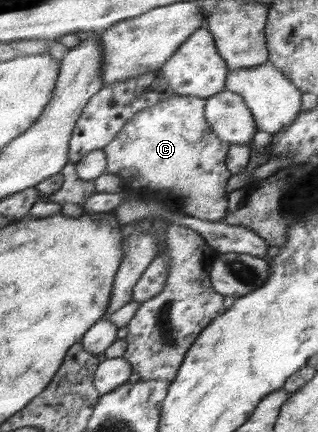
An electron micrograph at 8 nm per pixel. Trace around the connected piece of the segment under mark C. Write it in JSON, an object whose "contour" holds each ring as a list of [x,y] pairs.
{"contour":[[[174,95],[134,115],[124,125],[119,136],[106,146],[105,152],[109,161],[107,174],[124,176],[128,188],[136,188],[136,192],[141,193],[141,196],[168,192],[168,196],[174,196],[175,203],[178,202],[180,210],[186,214],[207,221],[226,220],[230,208],[228,185],[233,177],[228,167],[232,144],[222,141],[212,129],[207,117],[207,102],[208,99],[200,96]]]}

